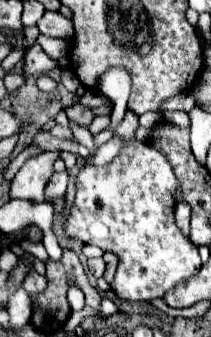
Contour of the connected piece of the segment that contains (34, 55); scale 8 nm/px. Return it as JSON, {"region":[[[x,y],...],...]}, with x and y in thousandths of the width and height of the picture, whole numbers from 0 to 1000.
{"region":[[[166,128],[128,151],[128,163],[109,175],[109,211],[118,211],[118,223],[194,223],[194,217],[223,217],[242,205],[261,205],[261,181]]]}

